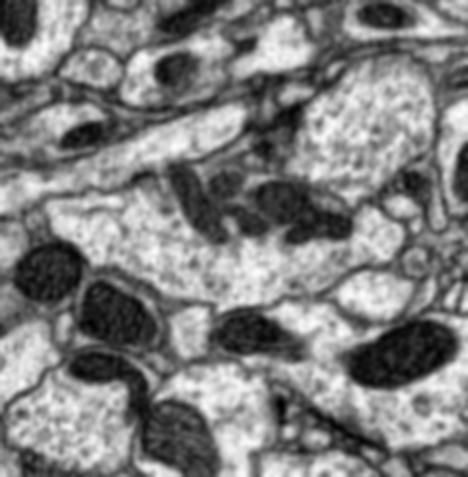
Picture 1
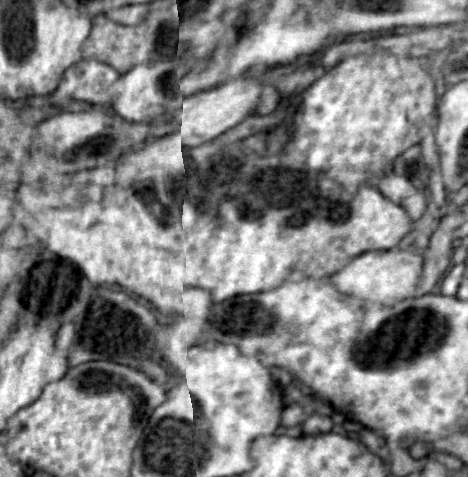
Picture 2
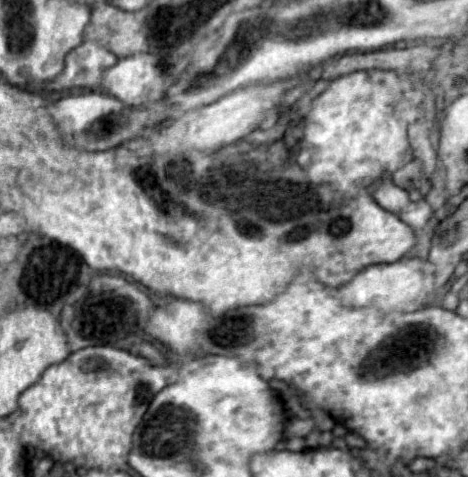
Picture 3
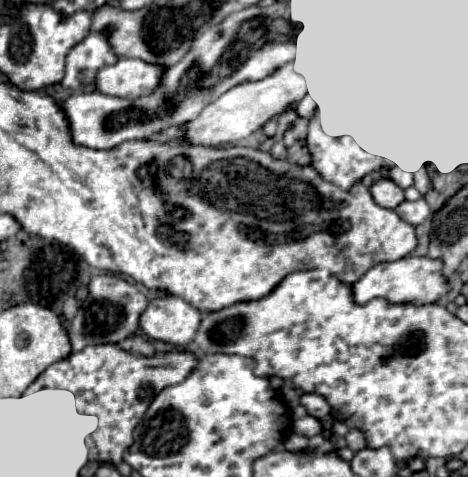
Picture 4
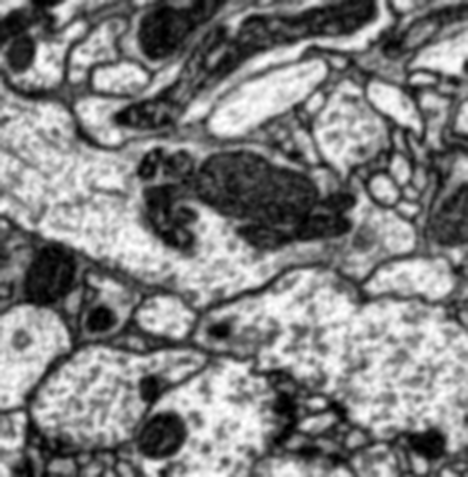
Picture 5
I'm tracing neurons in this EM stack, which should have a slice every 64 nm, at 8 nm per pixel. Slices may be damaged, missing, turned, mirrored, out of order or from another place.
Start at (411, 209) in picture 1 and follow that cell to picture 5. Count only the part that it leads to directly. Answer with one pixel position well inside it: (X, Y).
(381, 186)

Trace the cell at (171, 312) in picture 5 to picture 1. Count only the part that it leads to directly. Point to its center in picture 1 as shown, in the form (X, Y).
(189, 333)

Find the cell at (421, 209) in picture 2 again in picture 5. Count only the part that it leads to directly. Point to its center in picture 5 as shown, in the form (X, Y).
(410, 210)

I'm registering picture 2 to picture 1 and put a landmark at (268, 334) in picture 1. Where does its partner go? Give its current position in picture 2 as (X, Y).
(268, 320)

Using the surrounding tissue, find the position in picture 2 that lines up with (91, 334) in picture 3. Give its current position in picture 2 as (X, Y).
(91, 348)

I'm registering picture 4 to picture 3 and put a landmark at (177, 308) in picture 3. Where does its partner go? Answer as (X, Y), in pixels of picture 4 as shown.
(177, 308)

